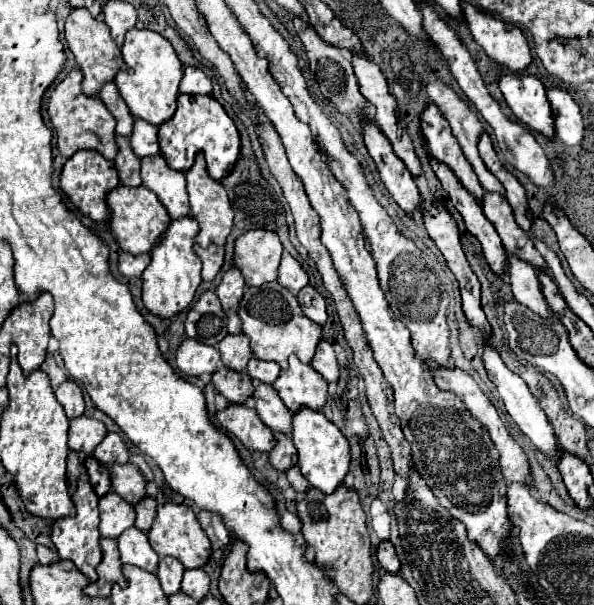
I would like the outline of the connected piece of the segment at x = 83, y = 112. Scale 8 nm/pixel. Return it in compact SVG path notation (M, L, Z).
M74 68L62 82L58 82L48 96L46 112L50 118L52 128L56 130L56 140L58 140L58 150L62 152L64 158L70 158L78 150L96 150L104 158L112 160L114 154L118 152L118 146L114 142L114 116L106 110L104 102L98 96L86 96L80 92L80 82L82 82L82 72Z

